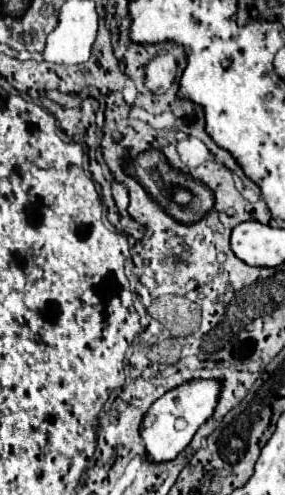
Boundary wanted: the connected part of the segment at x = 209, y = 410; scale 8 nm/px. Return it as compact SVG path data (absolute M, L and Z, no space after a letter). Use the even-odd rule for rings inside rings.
M203 378L189 380L169 392L165 392L157 402L153 402L153 406L149 408L149 412L145 414L143 424L141 424L141 438L145 440L147 456L151 462L175 460L177 454L189 446L197 428L207 418L213 416L221 388L223 388L221 380L203 380Z

